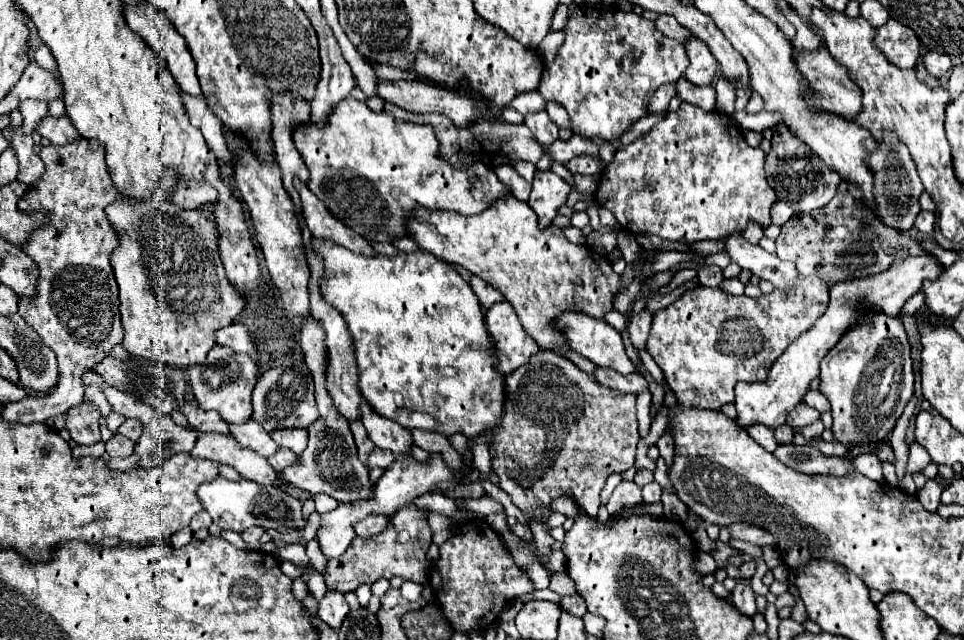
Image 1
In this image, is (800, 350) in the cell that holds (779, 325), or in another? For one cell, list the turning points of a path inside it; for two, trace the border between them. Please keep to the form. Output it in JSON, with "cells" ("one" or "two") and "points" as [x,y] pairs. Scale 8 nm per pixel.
{"cells":"two","points":[[756,382],[767,378],[773,363],[783,355],[789,345],[797,341],[805,331],[813,327],[825,314],[830,301]]}

